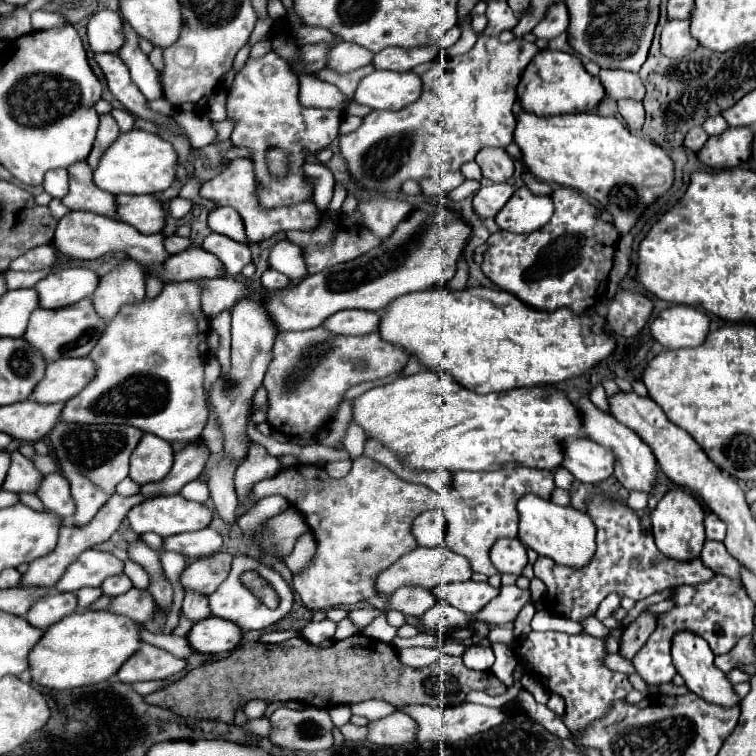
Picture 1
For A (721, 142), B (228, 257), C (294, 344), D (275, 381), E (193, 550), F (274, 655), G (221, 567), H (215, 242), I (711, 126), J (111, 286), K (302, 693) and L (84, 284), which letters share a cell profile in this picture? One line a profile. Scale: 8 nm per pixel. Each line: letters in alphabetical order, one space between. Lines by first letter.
A
B H
C D
E
F K
G
I
J
L

